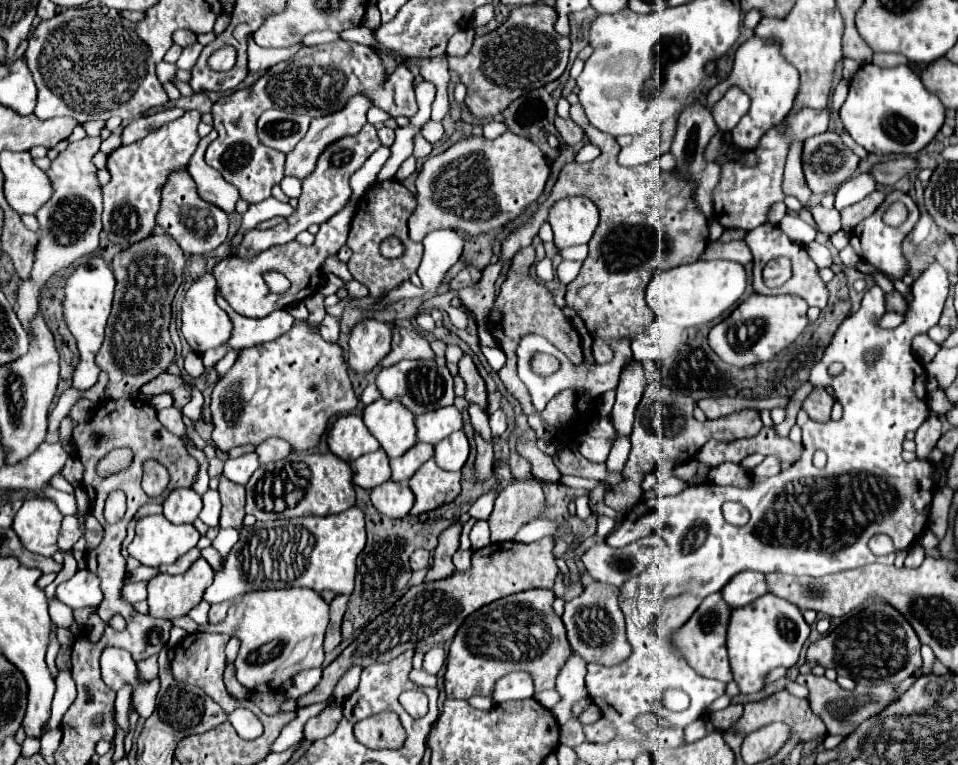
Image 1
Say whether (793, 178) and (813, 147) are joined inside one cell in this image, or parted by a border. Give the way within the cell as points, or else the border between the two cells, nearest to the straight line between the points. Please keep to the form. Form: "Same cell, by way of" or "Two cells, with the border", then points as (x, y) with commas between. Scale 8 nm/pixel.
Two cells, with the border (804, 140), (801, 163), (803, 166), (803, 173), (807, 185), (810, 187), (811, 195), (813, 197)

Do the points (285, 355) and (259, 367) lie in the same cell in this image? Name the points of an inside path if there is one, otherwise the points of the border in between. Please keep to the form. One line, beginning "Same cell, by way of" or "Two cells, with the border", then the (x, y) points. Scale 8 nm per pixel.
Same cell, by way of (285, 356)

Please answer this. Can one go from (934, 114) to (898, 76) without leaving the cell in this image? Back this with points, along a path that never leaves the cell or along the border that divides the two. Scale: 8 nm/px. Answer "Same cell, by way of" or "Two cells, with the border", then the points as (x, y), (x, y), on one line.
Same cell, by way of (913, 98)

